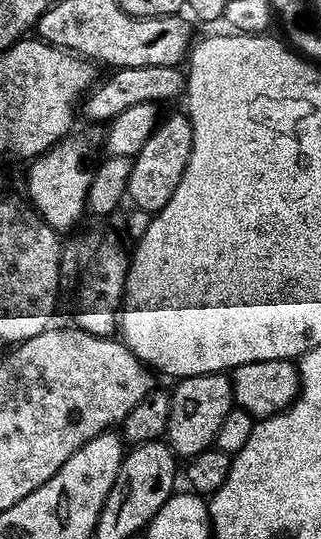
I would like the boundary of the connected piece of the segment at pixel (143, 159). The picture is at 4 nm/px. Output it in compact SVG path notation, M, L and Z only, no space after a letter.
M182 112L170 114L167 118L165 115L132 159L134 167L126 185L129 201L134 201L138 205L135 207L147 215L157 214L164 204L168 204L168 200L172 200L172 192L176 192L176 184L180 184L180 176L184 176L184 168L188 168L191 156L192 124L189 117Z

